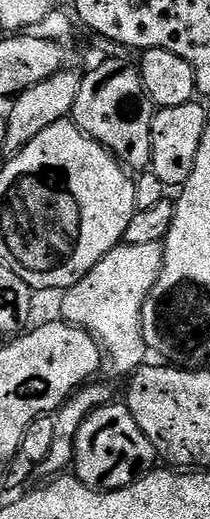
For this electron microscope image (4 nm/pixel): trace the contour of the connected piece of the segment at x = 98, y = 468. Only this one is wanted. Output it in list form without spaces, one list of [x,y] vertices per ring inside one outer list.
[[[109,402],[90,412],[82,422],[74,441],[74,472],[82,480],[100,482],[103,476],[119,470],[123,464],[136,464],[154,451],[152,439],[145,434],[127,403]]]

